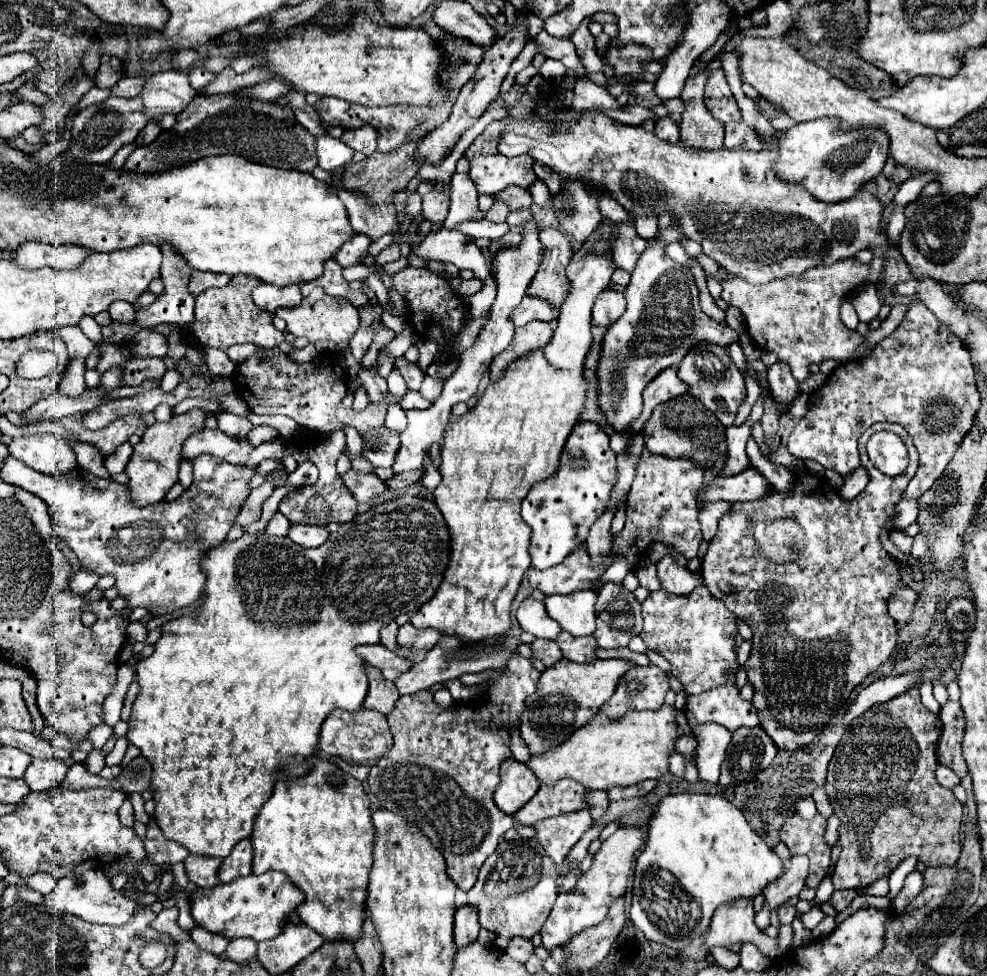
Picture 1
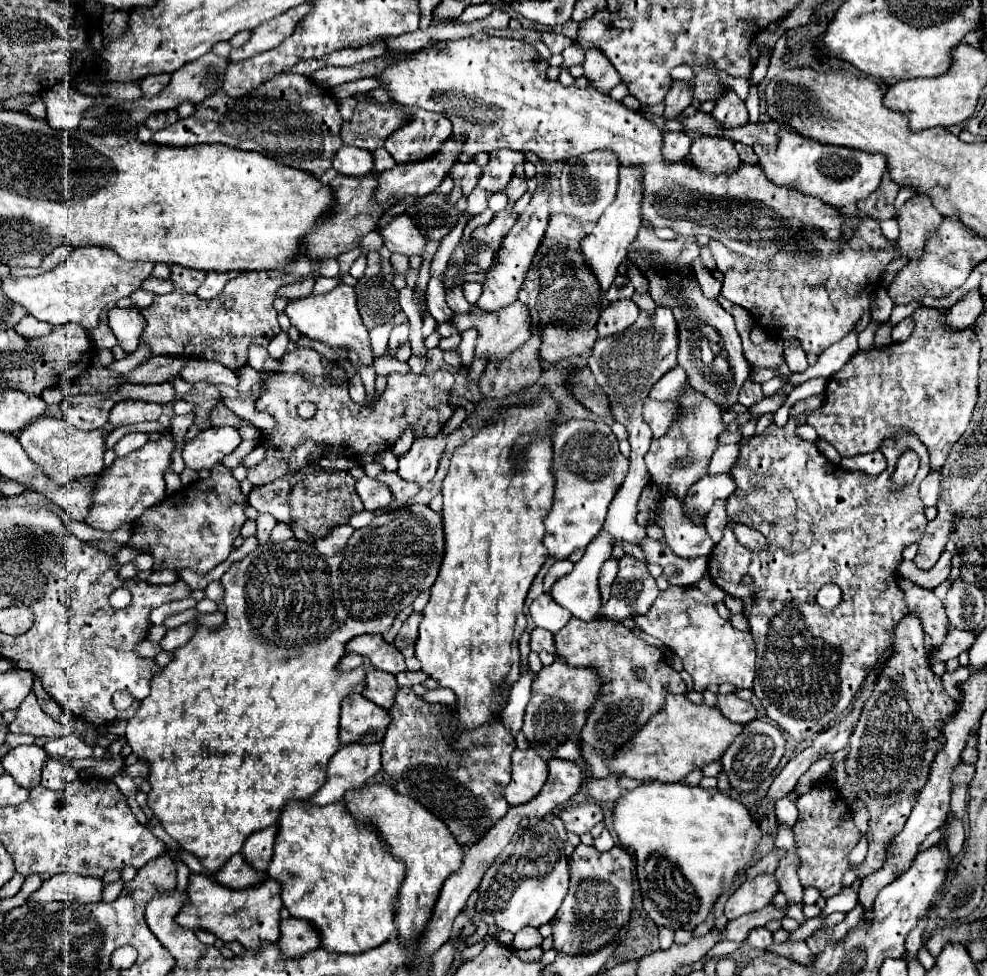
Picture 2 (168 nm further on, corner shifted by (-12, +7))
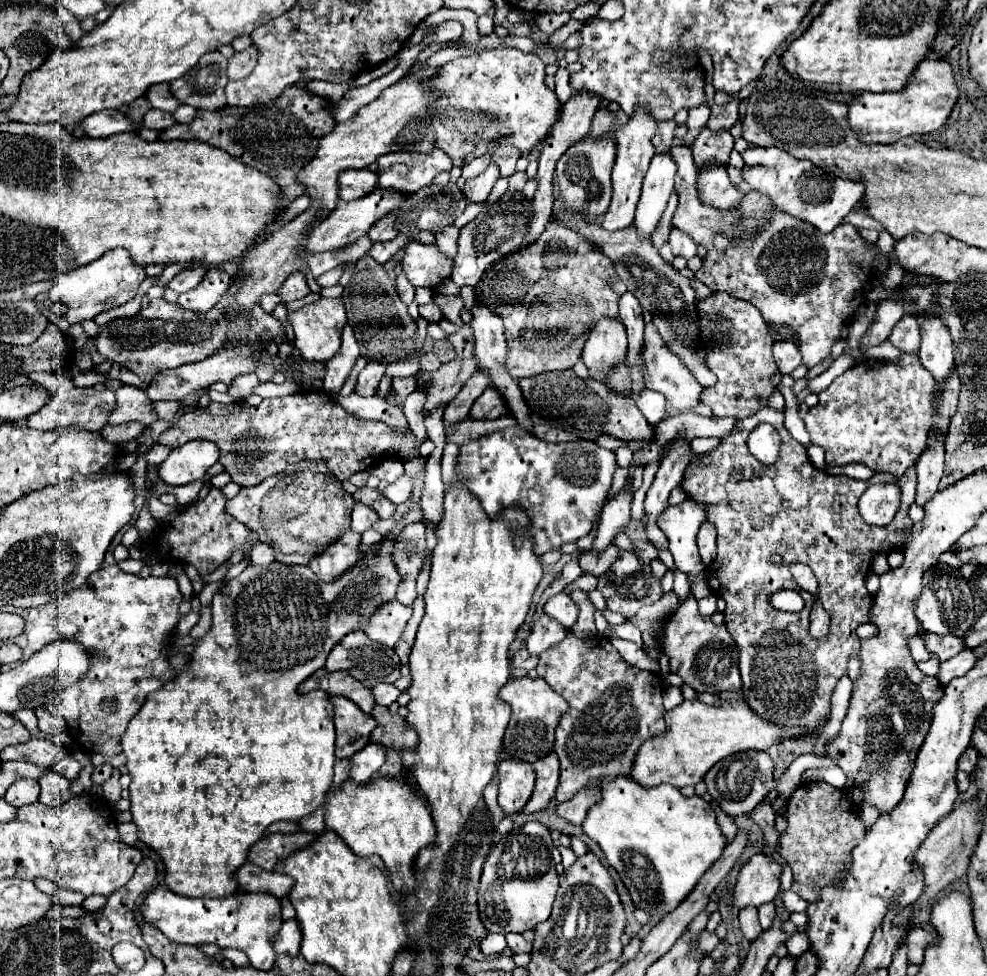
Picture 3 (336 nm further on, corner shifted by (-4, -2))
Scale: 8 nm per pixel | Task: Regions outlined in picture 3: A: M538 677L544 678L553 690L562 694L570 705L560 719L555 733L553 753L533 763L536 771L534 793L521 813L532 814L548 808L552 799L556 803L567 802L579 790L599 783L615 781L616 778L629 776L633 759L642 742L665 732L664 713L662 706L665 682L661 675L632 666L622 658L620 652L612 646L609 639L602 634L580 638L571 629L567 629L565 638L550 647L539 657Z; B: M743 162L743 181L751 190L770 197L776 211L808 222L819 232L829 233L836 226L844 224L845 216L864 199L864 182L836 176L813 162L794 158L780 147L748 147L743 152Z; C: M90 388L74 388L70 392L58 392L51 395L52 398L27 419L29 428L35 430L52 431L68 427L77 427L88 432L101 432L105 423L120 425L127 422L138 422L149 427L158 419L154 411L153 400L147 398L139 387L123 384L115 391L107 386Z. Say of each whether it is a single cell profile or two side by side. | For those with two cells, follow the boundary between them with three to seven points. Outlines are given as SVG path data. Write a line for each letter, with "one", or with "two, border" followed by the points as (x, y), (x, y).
A: two, border (553, 753), (559, 761), (559, 784), (555, 789), (555, 798)
B: one
C: two, border (115, 391), (115, 402), (111, 412), (105, 419), (106, 422)

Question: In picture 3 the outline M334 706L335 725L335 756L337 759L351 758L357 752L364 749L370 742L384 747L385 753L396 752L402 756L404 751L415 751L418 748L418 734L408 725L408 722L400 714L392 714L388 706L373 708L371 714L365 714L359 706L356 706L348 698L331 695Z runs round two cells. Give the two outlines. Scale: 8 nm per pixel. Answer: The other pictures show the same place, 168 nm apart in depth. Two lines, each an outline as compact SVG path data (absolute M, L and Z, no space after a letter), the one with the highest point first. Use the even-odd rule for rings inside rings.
M331 695L331 701L334 706L335 756L337 759L351 758L371 742L371 733L376 729L377 722L348 698Z
M388 706L373 708L371 716L377 726L371 733L371 742L384 747L385 753L396 752L402 756L404 751L415 751L418 748L418 734L408 725L400 714L392 714Z

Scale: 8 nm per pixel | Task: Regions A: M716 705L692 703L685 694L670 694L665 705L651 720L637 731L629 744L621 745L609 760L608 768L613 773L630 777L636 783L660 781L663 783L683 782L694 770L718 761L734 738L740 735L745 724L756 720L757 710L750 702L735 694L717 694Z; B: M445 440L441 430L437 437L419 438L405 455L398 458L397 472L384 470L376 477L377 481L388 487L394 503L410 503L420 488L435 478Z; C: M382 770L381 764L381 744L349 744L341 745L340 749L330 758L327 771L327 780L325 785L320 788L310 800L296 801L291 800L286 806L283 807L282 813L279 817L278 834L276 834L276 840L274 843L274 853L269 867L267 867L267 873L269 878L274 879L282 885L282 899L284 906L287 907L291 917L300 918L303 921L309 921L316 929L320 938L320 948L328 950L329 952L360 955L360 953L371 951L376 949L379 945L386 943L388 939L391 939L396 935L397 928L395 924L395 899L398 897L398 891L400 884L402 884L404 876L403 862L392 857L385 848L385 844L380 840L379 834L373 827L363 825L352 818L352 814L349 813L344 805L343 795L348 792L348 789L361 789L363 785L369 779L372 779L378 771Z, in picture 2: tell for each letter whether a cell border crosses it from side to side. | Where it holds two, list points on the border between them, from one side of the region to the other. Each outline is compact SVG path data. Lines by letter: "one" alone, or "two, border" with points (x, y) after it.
A: two, border (716, 705), (730, 720), (744, 724)
B: two, border (397, 472), (405, 480), (413, 482), (420, 487)
C: two, border (308, 800), (319, 806), (335, 800), (342, 800)

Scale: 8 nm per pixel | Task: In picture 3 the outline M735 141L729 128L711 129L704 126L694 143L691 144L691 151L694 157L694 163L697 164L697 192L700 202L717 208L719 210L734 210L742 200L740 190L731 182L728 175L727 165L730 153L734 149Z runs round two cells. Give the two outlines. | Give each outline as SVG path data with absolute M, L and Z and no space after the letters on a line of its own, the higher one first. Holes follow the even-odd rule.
M704 126L690 147L694 163L700 167L707 162L728 165L734 145L735 141L729 128L711 129L709 126Z
M720 162L698 167L697 192L700 202L719 210L734 210L742 200L740 190L731 182L727 165Z

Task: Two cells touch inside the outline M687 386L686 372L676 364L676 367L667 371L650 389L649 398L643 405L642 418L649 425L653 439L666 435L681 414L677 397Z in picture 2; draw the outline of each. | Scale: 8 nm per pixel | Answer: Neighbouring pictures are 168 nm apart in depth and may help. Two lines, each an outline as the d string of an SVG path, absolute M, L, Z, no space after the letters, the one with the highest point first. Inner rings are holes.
M676 367L667 371L650 389L649 398L656 401L677 400L679 392L688 386L688 378L684 369Z
M647 398L642 409L643 421L649 425L653 439L666 435L679 414L681 408L677 400L661 402Z

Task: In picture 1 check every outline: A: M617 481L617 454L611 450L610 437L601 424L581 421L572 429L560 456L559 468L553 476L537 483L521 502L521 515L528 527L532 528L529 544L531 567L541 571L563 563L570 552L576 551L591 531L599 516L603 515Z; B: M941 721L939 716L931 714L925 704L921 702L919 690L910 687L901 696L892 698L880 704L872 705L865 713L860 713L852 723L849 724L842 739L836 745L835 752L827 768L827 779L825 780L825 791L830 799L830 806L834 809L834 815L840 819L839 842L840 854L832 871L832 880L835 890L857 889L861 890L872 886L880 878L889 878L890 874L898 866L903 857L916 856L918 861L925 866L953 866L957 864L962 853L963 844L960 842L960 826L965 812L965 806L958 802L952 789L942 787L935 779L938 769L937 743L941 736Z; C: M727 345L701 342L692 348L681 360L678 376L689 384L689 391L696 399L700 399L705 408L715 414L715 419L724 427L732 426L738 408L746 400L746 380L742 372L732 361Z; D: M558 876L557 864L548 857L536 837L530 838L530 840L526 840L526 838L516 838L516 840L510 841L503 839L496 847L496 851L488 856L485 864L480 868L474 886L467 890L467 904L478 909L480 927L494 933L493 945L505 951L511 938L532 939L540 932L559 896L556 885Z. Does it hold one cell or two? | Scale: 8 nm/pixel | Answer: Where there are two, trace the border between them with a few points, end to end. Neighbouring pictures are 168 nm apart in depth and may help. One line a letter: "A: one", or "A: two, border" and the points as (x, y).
A: one
B: one
C: one
D: one

